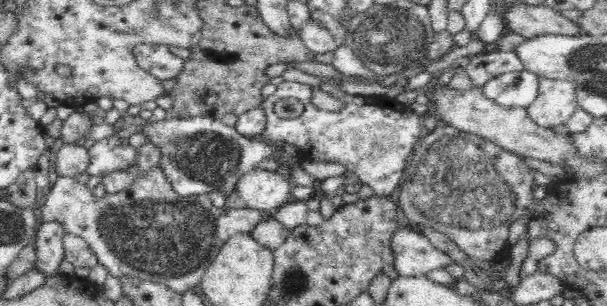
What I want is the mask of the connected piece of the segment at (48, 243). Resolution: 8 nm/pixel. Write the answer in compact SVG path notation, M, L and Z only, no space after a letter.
M44 222L38 227L33 246L36 250L36 268L47 278L59 274L60 263L65 258L64 227L58 222Z

